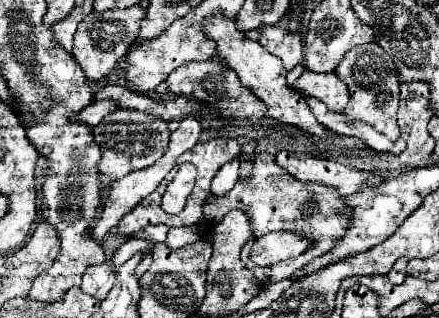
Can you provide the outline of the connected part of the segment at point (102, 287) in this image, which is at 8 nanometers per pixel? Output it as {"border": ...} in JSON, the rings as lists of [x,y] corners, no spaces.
{"border":[[[106,260],[104,264],[90,266],[90,270],[86,270],[80,288],[98,300],[104,300],[106,294],[112,290],[112,286],[114,286],[114,266]]]}

